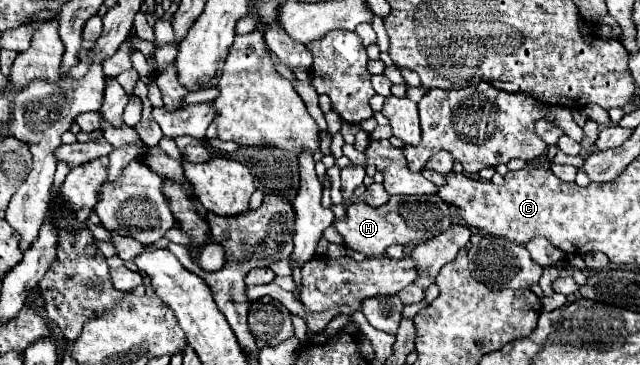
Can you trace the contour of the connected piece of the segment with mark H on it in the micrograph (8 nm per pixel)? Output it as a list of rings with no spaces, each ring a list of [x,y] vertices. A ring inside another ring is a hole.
[[[439,194],[429,196],[391,196],[389,202],[381,208],[371,208],[365,202],[353,202],[347,206],[347,218],[335,220],[337,232],[345,238],[345,244],[351,250],[357,250],[365,256],[383,256],[385,250],[393,244],[415,246],[423,240],[435,238],[441,232],[449,230],[453,224],[453,206],[439,198]],[[401,208],[407,208],[407,220],[401,216]]]

